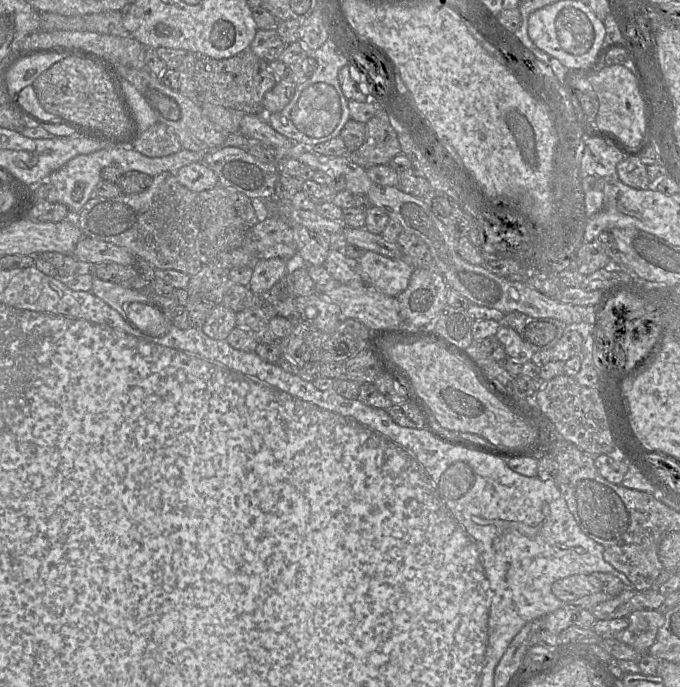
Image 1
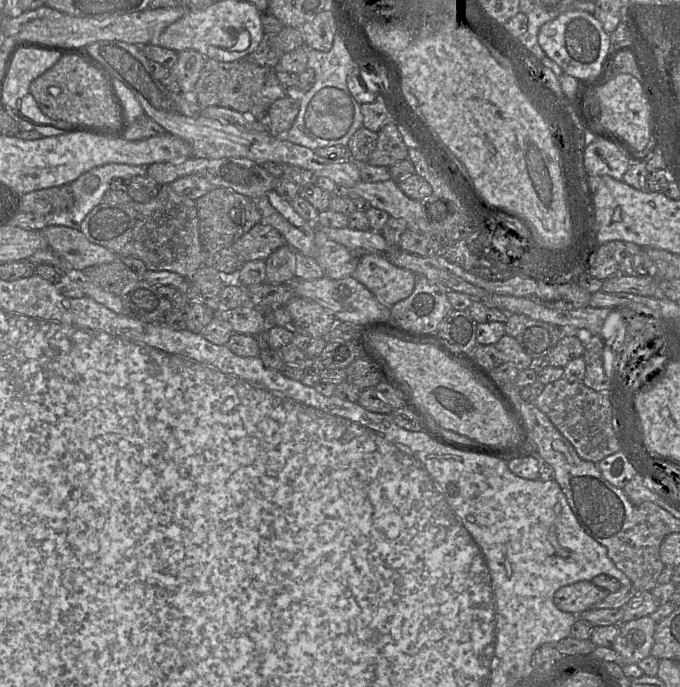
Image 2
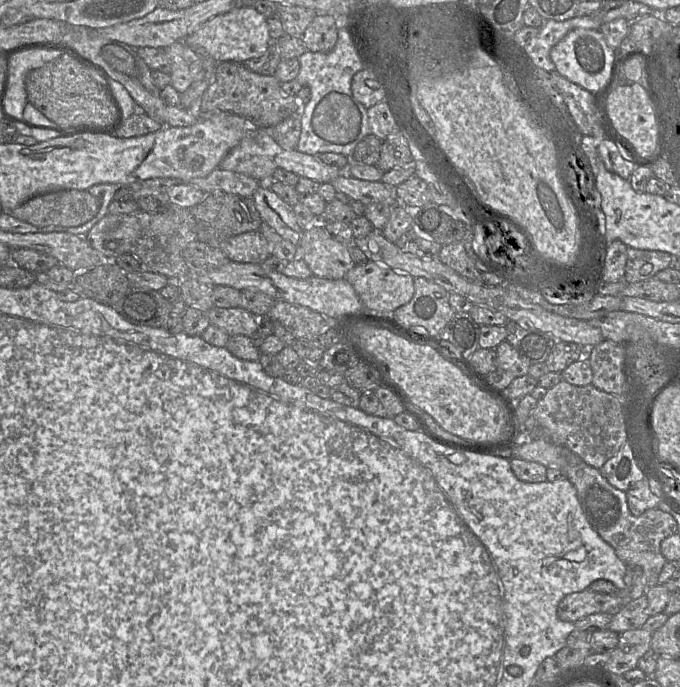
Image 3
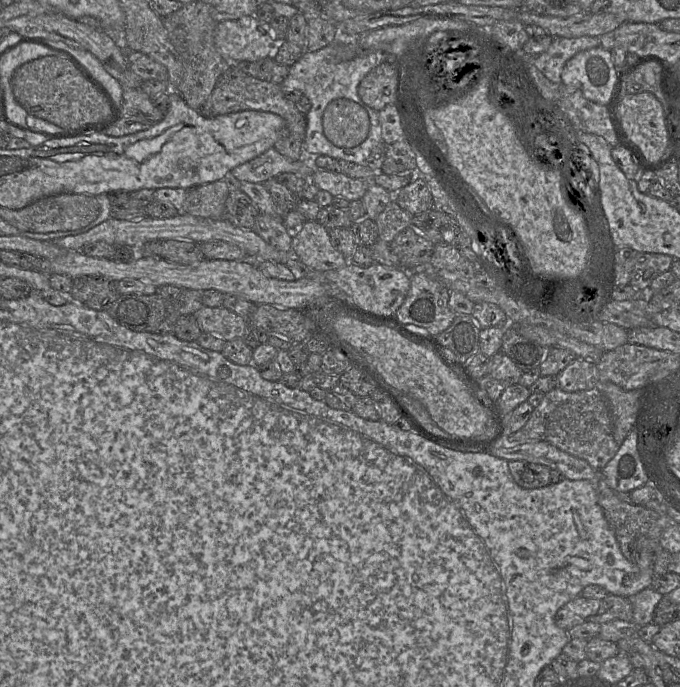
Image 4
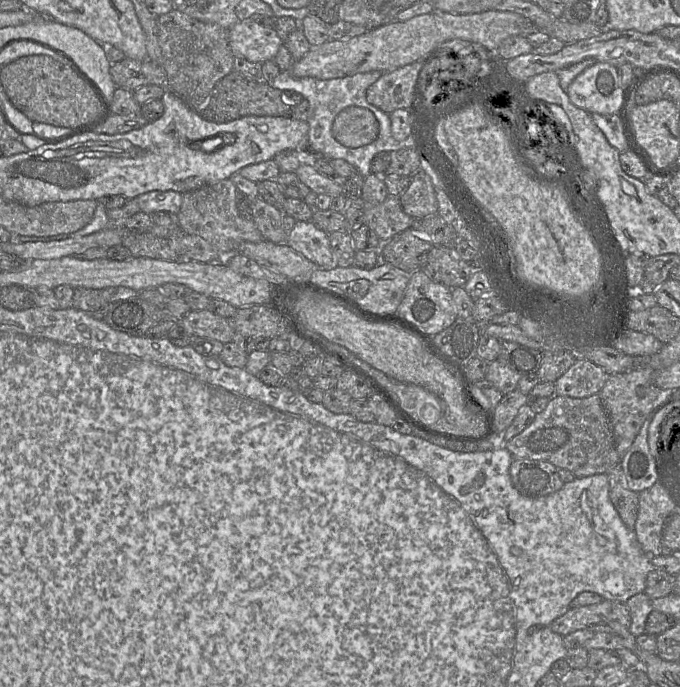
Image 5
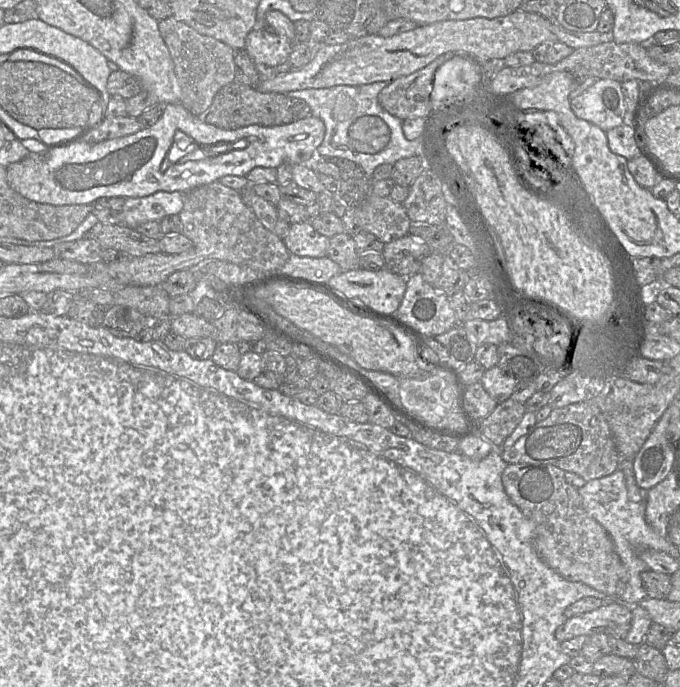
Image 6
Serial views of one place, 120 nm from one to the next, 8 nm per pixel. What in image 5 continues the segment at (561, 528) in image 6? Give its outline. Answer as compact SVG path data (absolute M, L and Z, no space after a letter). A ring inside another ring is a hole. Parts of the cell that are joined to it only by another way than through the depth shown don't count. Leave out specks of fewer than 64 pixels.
M513 459L509 473L514 487L527 498L540 498L560 490L564 483L558 475L558 468L545 461Z

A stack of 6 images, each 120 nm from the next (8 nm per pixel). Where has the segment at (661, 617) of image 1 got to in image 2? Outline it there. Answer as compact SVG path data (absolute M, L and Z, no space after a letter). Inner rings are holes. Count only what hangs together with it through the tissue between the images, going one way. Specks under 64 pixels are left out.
M649 616L620 624L620 633L615 639L612 648L619 654L621 665L637 664L642 659L650 656L656 624Z

